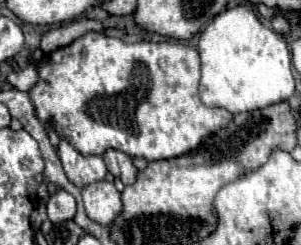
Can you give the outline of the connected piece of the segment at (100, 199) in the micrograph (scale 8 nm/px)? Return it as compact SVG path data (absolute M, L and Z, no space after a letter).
M99 181L85 186L82 198L88 217L105 227L111 227L113 221L123 213L121 193L109 181Z

